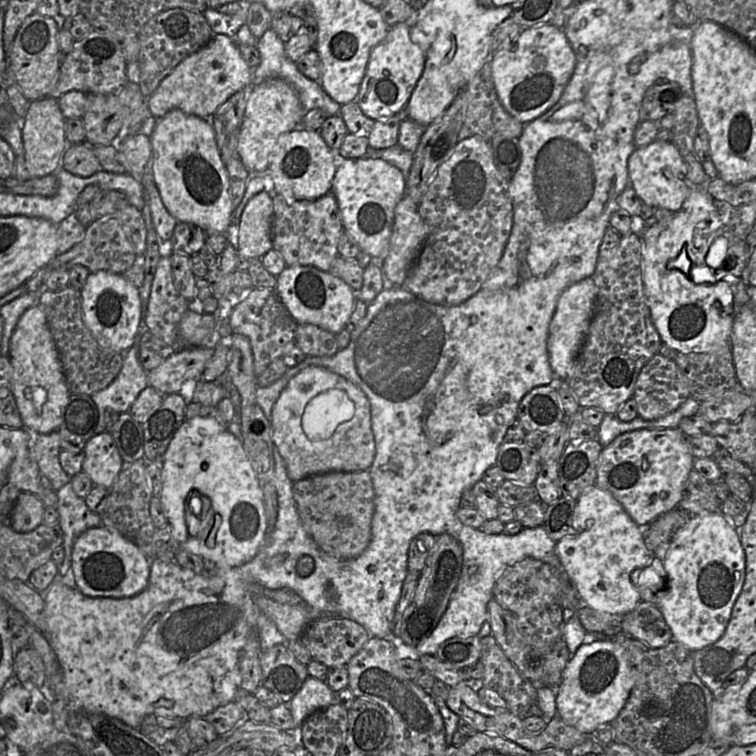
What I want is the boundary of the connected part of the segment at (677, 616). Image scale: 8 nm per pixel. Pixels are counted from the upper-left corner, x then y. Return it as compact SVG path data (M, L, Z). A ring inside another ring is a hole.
M720 511L700 513L691 517L673 536L663 564L667 589L658 608L672 631L673 639L692 652L714 644L723 636L728 626L734 604L745 581L746 556L739 529L735 528Z

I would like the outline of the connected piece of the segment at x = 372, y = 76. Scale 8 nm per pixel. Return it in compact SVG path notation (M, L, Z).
M406 22L397 23L379 44L372 49L356 102L371 119L385 119L406 107L411 94L425 68L425 54L411 40L411 27Z

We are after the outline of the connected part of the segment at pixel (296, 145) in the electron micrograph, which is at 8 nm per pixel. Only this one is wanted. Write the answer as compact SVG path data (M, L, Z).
M303 125L282 134L270 154L267 170L274 182L274 189L287 200L316 200L330 193L337 170L334 152L319 131L305 129Z

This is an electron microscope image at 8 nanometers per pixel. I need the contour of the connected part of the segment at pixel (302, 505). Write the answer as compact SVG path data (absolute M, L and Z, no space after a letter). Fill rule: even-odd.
M369 470L306 477L293 483L293 496L303 526L326 554L349 560L368 547L375 512L375 491Z

